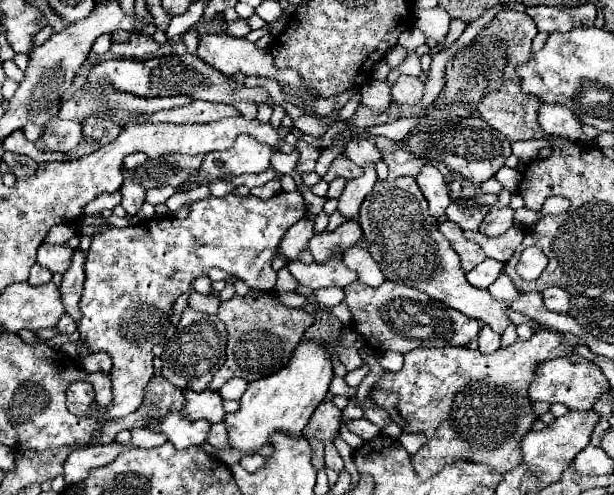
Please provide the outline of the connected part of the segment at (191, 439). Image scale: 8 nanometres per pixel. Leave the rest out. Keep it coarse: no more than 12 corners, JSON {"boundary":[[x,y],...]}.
{"boundary":[[169,413],[149,429],[165,433],[177,449],[207,441],[211,423]]}

